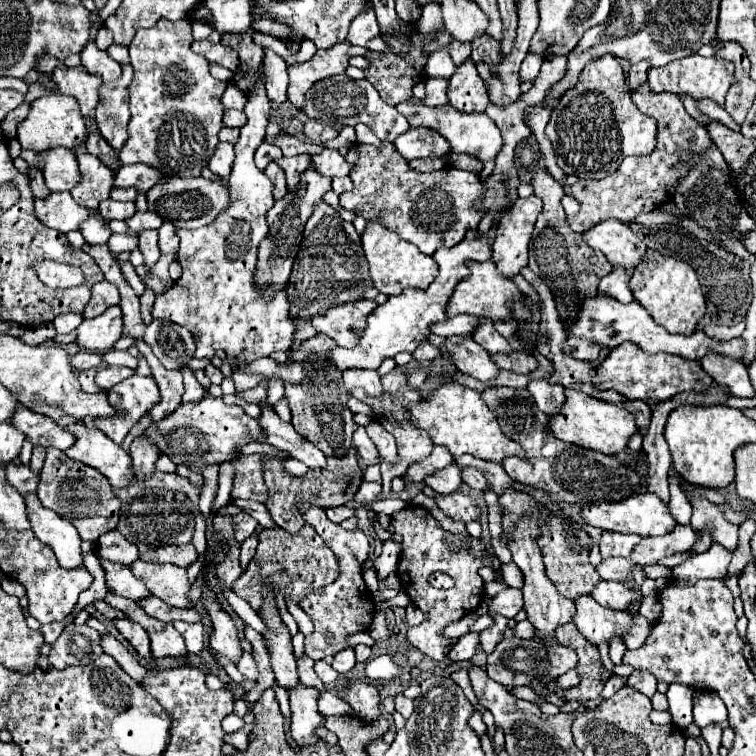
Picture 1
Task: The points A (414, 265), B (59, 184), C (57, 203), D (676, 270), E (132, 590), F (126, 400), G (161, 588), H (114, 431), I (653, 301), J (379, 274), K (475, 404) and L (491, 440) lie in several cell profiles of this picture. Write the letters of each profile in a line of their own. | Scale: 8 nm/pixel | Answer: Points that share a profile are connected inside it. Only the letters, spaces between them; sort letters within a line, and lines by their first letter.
A J
B
C
D I
E
F H
G
K L

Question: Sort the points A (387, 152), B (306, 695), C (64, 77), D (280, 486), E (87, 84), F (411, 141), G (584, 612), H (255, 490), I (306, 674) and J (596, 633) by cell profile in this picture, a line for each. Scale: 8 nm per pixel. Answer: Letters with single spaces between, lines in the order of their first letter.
A
B
C E
D
F
G J
H
I

